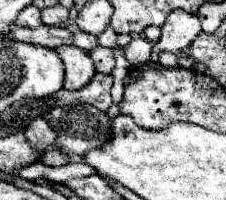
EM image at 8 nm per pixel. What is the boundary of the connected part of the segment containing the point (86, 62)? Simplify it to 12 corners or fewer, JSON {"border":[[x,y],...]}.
{"border":[[76,46],[56,52],[66,70],[64,88],[80,90],[96,74],[92,58]]}

